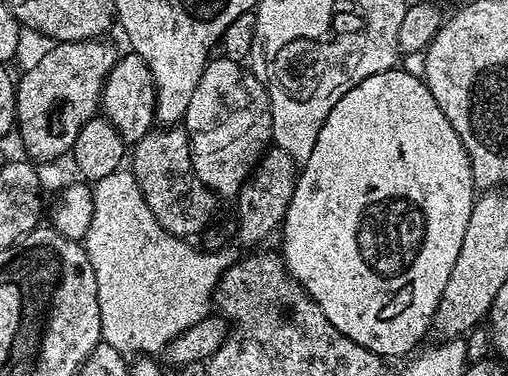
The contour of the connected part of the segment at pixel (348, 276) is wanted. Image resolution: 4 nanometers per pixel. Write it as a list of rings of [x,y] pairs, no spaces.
[[[401,67],[386,69],[384,73],[369,75],[353,91],[341,95],[337,99],[337,107],[329,111],[329,119],[325,119],[325,127],[321,127],[321,135],[317,135],[317,147],[309,159],[302,162],[295,178],[293,199],[289,203],[287,213],[283,216],[281,234],[283,233],[283,249],[281,256],[291,278],[299,283],[306,293],[315,300],[316,310],[321,314],[328,326],[335,333],[353,339],[353,343],[361,343],[369,351],[379,357],[403,357],[432,328],[439,300],[443,297],[445,283],[449,283],[449,274],[453,272],[453,263],[457,263],[457,251],[461,251],[461,239],[465,239],[465,227],[469,227],[471,212],[477,200],[477,190],[473,171],[469,163],[469,155],[449,119],[437,107],[437,99],[427,89],[423,77],[414,77]]]

